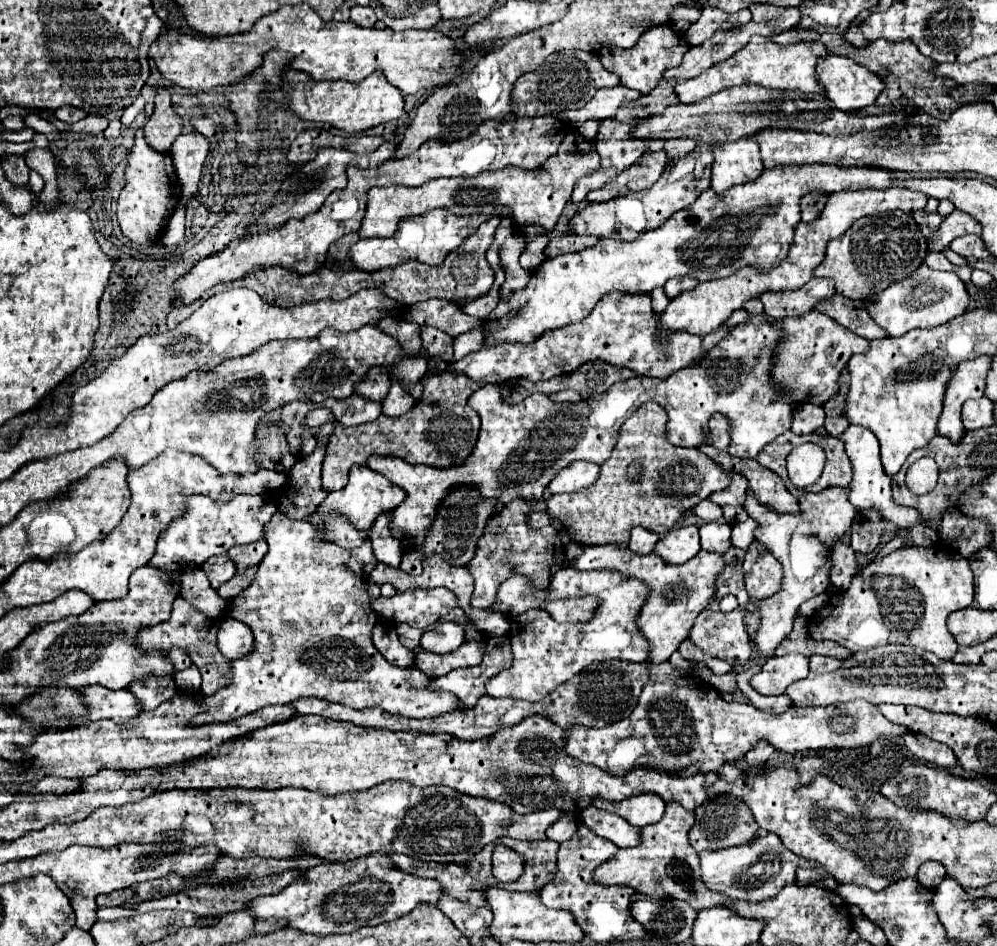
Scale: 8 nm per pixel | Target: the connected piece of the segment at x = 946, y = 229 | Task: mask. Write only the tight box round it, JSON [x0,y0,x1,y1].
[929,209,981,251]

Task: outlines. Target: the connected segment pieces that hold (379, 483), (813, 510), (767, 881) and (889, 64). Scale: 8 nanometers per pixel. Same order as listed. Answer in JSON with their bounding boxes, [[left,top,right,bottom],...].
[[319,465,405,531],[745,487,857,657],[699,833,815,901],[845,39,959,119]]

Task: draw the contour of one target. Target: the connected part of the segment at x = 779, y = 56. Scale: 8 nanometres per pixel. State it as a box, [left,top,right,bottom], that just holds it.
[675,35,827,103]

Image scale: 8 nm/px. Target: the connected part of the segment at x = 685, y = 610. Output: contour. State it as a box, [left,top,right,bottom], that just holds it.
[569,545,723,665]

